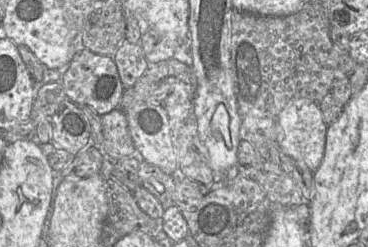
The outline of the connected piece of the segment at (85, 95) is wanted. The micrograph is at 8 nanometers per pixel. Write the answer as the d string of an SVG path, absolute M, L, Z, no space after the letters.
M82 48L63 69L61 81L67 98L79 106L87 105L99 115L118 109L124 92L113 57Z

